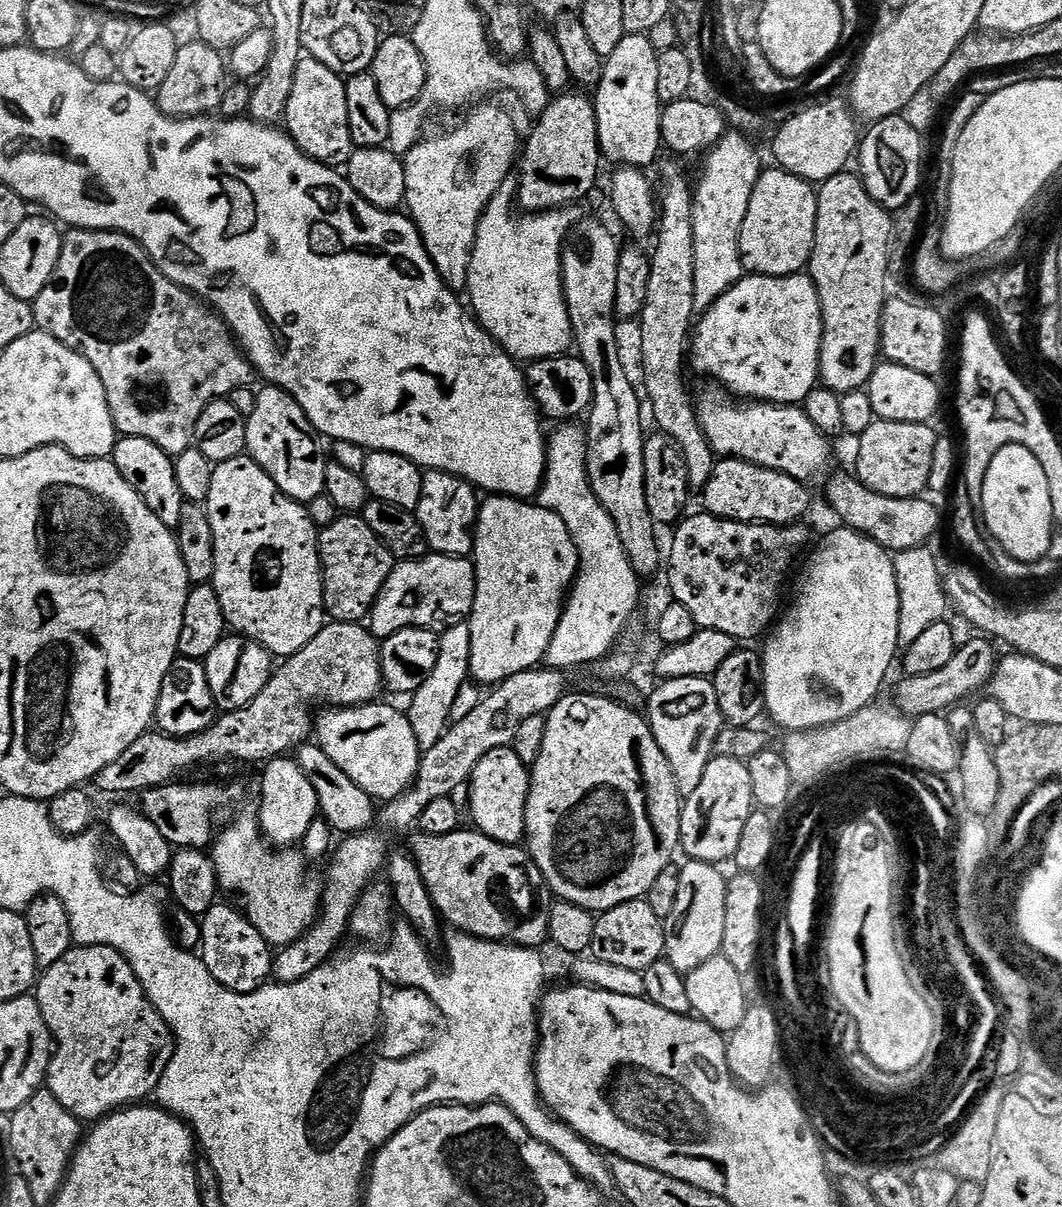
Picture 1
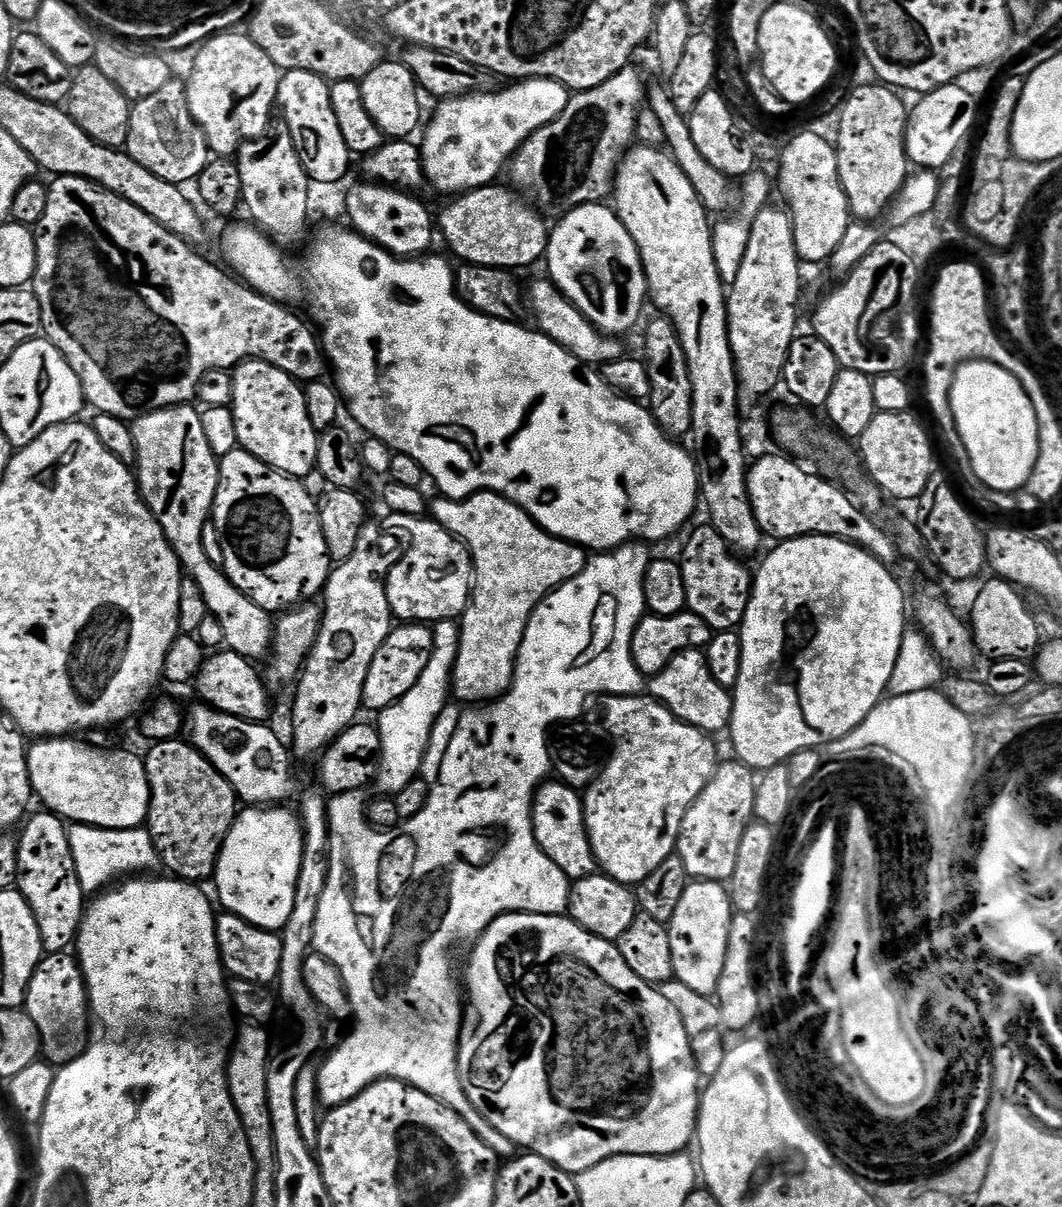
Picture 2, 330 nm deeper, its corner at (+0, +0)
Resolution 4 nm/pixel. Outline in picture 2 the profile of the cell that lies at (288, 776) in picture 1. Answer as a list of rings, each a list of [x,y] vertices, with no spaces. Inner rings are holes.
[[[288,806],[245,807],[226,834],[214,877],[216,892],[220,895],[220,904],[225,913],[240,916],[254,926],[275,933],[279,933],[286,926],[286,918],[290,918],[290,910],[294,906],[294,886],[298,882],[304,849],[304,828],[300,825],[300,817],[293,809],[291,812],[284,807]]]

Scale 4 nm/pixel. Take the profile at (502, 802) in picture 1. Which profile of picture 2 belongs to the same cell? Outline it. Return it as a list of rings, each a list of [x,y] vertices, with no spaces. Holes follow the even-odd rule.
[[[552,778],[536,789],[536,797],[532,803],[532,825],[534,838],[538,846],[542,846],[542,854],[575,882],[593,875],[597,871],[596,859],[588,841],[586,818],[584,817],[584,801],[581,793],[575,788],[560,783]]]

